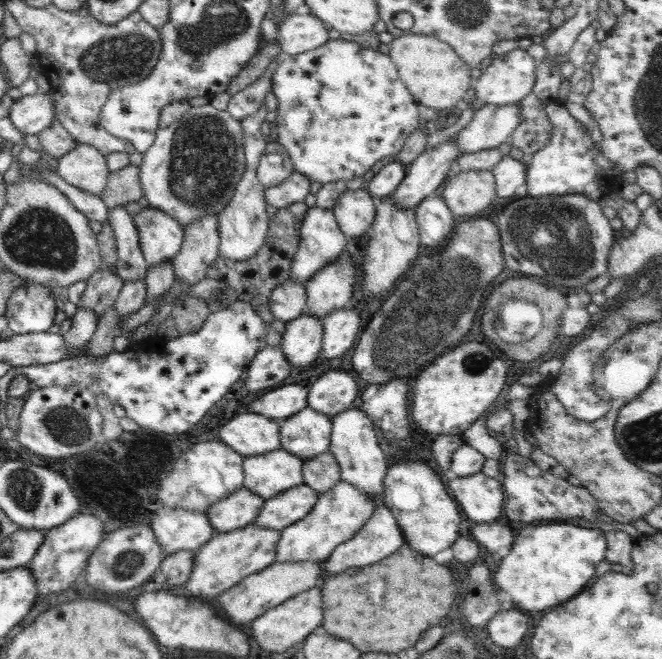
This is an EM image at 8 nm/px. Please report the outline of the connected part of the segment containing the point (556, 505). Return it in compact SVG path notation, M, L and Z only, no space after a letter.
M506 451L501 461L503 491L505 500L503 504L503 514L510 520L520 522L534 522L534 520L566 520L570 516L574 518L588 518L596 522L594 512L599 510L596 499L583 486L574 486L566 479L562 479L543 471L534 461L527 457L522 457L518 451Z

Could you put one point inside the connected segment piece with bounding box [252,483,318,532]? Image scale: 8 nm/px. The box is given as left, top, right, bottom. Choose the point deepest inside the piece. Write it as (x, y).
(284, 509)

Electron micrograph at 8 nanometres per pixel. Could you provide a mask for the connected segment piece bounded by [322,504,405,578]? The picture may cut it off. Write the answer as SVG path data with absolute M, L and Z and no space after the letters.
M380 504L372 517L366 521L366 524L360 529L350 540L343 542L341 545L336 546L334 551L330 553L330 556L324 561L324 578L334 576L334 574L340 574L346 568L352 568L354 566L368 566L368 564L376 564L378 560L390 556L392 552L396 552L402 544L405 543L404 535L394 514L388 510L383 504Z

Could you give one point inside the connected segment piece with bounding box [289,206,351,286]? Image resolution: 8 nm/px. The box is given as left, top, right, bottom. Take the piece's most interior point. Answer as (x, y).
(321, 241)

